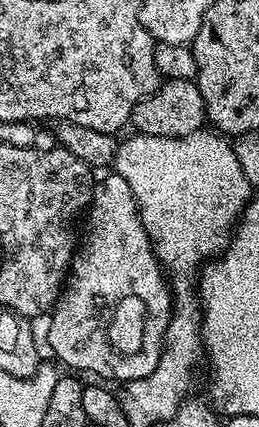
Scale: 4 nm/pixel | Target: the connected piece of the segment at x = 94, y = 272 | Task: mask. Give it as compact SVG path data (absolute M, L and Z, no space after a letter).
M117 172L108 173L100 185L98 182L94 186L89 212L86 214L87 225L91 228L87 233L87 242L78 246L69 276L50 312L52 327L49 342L53 343L56 358L71 368L68 370L80 374L96 373L99 376L96 378L104 382L122 383L153 375L153 367L157 367L163 354L163 341L167 338L167 328L171 322L173 293L165 270L155 256L155 248L141 223L139 208L129 183L121 179Z

